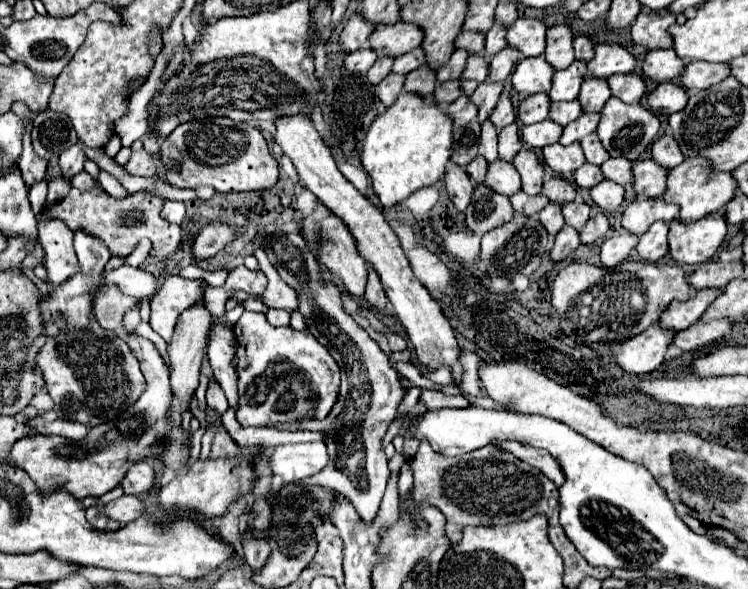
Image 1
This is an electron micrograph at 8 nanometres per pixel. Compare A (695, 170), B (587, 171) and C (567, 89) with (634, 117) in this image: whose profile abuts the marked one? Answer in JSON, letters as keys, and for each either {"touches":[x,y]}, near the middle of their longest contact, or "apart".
{"A":"apart","B":"apart","C":"apart"}

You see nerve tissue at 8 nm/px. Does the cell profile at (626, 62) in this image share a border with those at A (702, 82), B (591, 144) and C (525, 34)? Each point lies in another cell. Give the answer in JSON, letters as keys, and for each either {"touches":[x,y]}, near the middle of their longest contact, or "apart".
{"A":"apart","B":"apart","C":"apart"}

